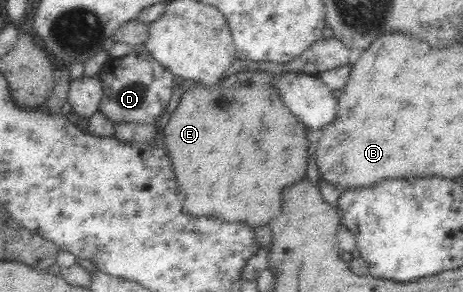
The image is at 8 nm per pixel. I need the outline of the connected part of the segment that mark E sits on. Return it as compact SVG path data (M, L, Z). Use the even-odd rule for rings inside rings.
M248 70L232 74L232 84L218 84L214 88L190 88L192 85L187 85L186 92L181 94L182 100L162 131L162 145L170 157L178 190L182 193L182 211L193 217L244 223L251 229L268 225L281 213L282 188L290 186L290 182L298 182L298 178L304 178L306 174L308 142L304 126L282 104L276 90L272 90L272 80L274 74L270 72ZM236 124L238 134L228 134Z

